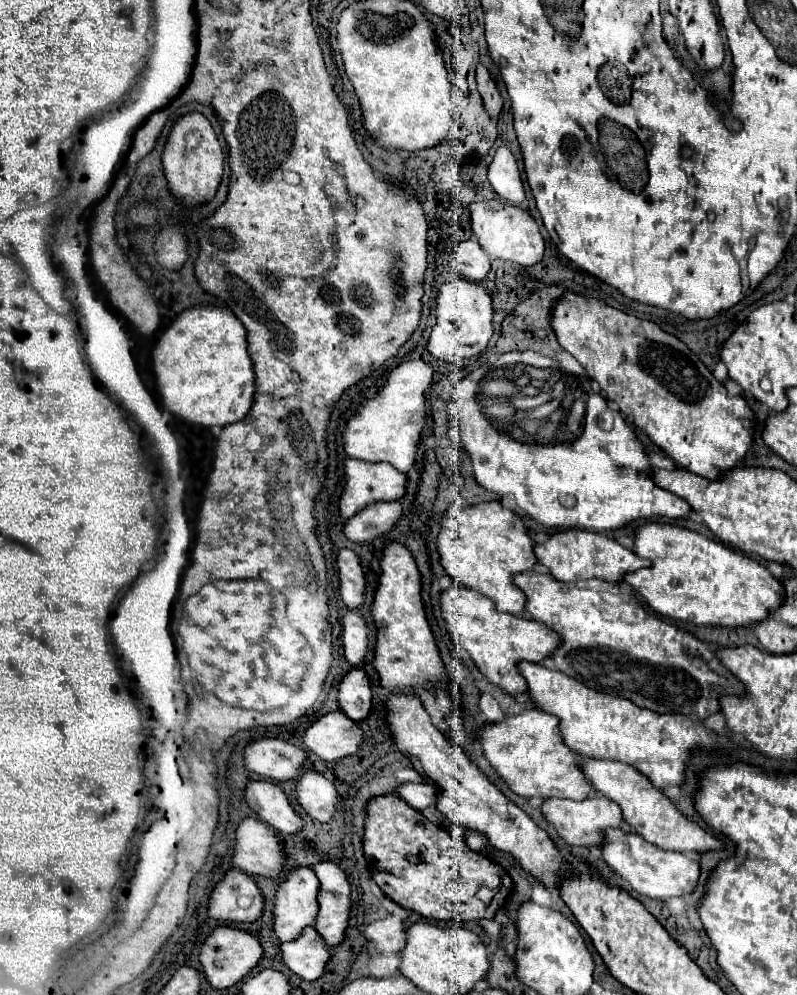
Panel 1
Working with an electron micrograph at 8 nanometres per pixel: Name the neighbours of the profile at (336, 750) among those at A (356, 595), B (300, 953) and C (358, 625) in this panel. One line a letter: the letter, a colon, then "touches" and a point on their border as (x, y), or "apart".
A: apart
B: apart
C: apart

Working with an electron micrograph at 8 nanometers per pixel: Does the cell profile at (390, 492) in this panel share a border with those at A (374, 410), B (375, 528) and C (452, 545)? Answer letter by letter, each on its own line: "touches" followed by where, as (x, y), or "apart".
A: touches (377, 462)
B: touches (370, 504)
C: apart

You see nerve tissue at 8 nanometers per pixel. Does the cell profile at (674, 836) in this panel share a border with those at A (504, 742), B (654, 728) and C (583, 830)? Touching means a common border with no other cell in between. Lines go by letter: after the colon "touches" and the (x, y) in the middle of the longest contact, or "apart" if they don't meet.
A: touches (585, 776)
B: touches (629, 765)
C: touches (613, 801)

